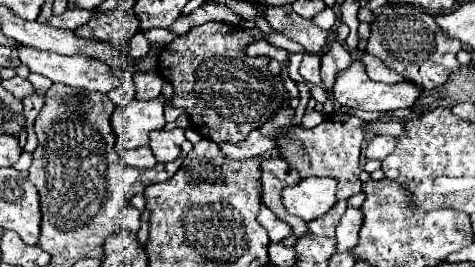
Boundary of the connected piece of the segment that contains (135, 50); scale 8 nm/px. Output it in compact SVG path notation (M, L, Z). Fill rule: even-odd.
M136 32L126 44L126 54L130 58L142 58L148 50L150 50L150 42L142 36L142 32Z

